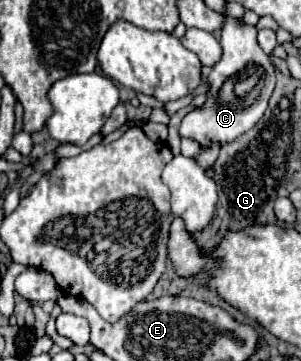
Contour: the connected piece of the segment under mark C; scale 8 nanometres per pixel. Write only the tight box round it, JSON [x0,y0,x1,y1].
[180,18,276,146]

